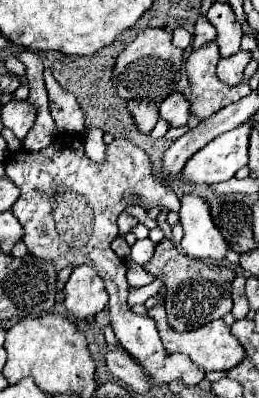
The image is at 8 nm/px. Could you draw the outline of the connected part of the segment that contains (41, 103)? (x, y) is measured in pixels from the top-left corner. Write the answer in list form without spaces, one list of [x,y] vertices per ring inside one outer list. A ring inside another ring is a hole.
[[[29,100],[37,108],[37,120],[35,126],[27,132],[23,140],[23,148],[37,152],[47,148],[53,142],[53,136],[57,134],[55,120],[49,114],[49,100]]]

